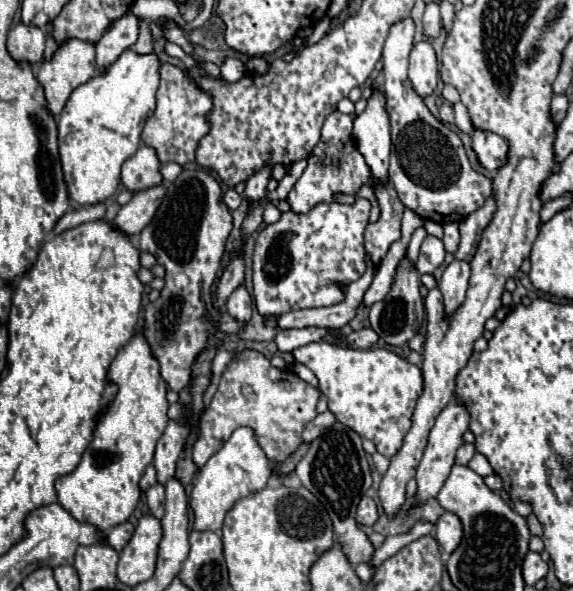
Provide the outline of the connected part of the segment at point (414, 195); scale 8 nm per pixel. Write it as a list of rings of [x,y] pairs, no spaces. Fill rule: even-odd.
[[[402,18],[390,26],[388,40],[382,52],[384,64],[384,96],[386,112],[392,128],[390,150],[390,182],[394,184],[402,204],[426,220],[438,224],[460,222],[476,212],[490,198],[490,180],[478,174],[464,152],[462,140],[446,124],[430,114],[424,100],[414,96],[408,82],[408,54],[414,44],[414,20]]]

